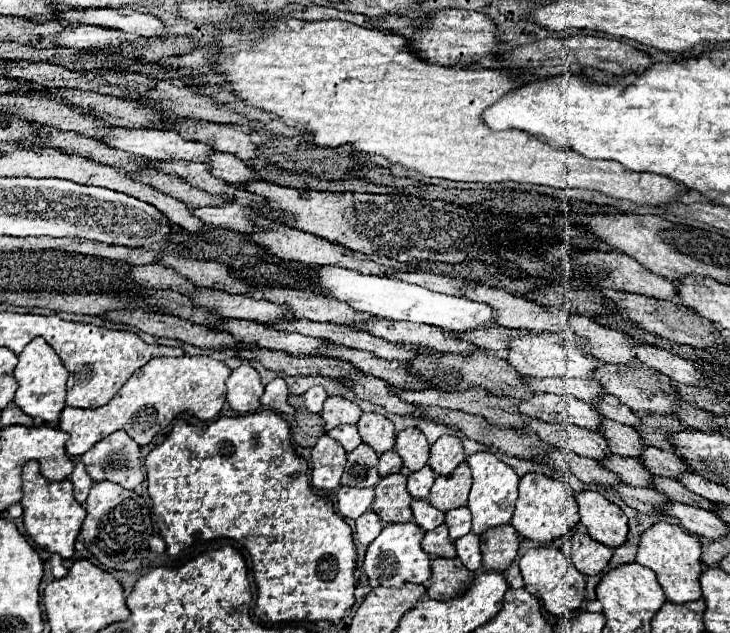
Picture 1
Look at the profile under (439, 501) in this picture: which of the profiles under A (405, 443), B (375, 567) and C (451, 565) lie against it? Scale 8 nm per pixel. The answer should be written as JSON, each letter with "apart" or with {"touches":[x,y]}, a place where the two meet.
{"A":"apart","B":"apart","C":"apart"}

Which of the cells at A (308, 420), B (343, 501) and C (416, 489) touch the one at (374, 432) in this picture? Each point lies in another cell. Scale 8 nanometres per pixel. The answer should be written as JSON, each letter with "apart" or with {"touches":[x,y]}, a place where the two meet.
{"A":"apart","B":"apart","C":"apart"}

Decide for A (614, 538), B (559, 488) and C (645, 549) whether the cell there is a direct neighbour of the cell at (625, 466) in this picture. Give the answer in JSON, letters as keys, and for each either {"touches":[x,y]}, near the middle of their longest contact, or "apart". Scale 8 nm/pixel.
{"A":"apart","B":"apart","C":"apart"}

